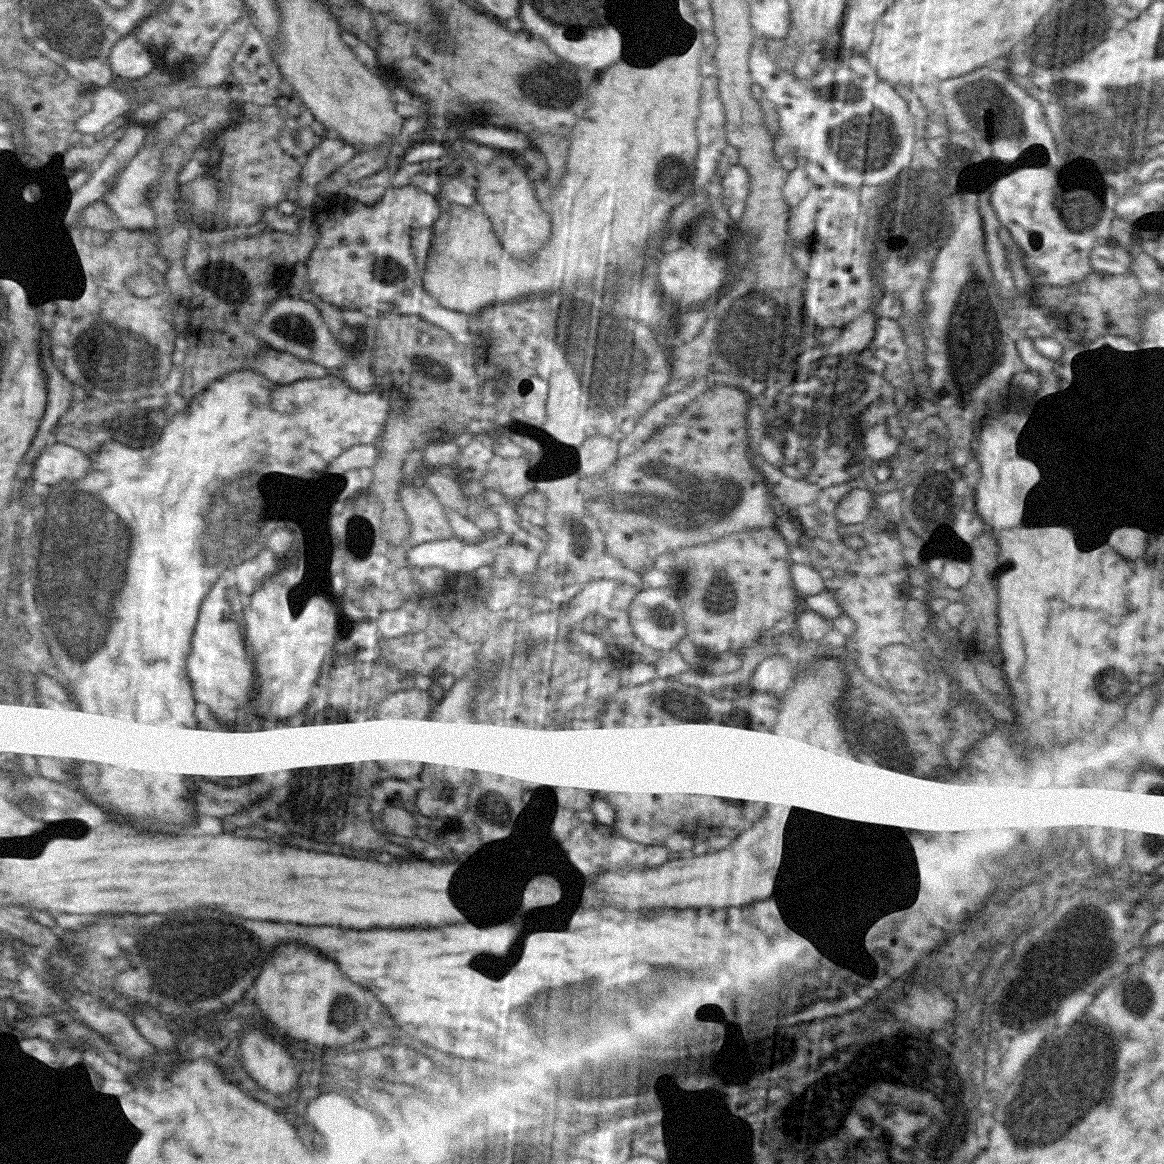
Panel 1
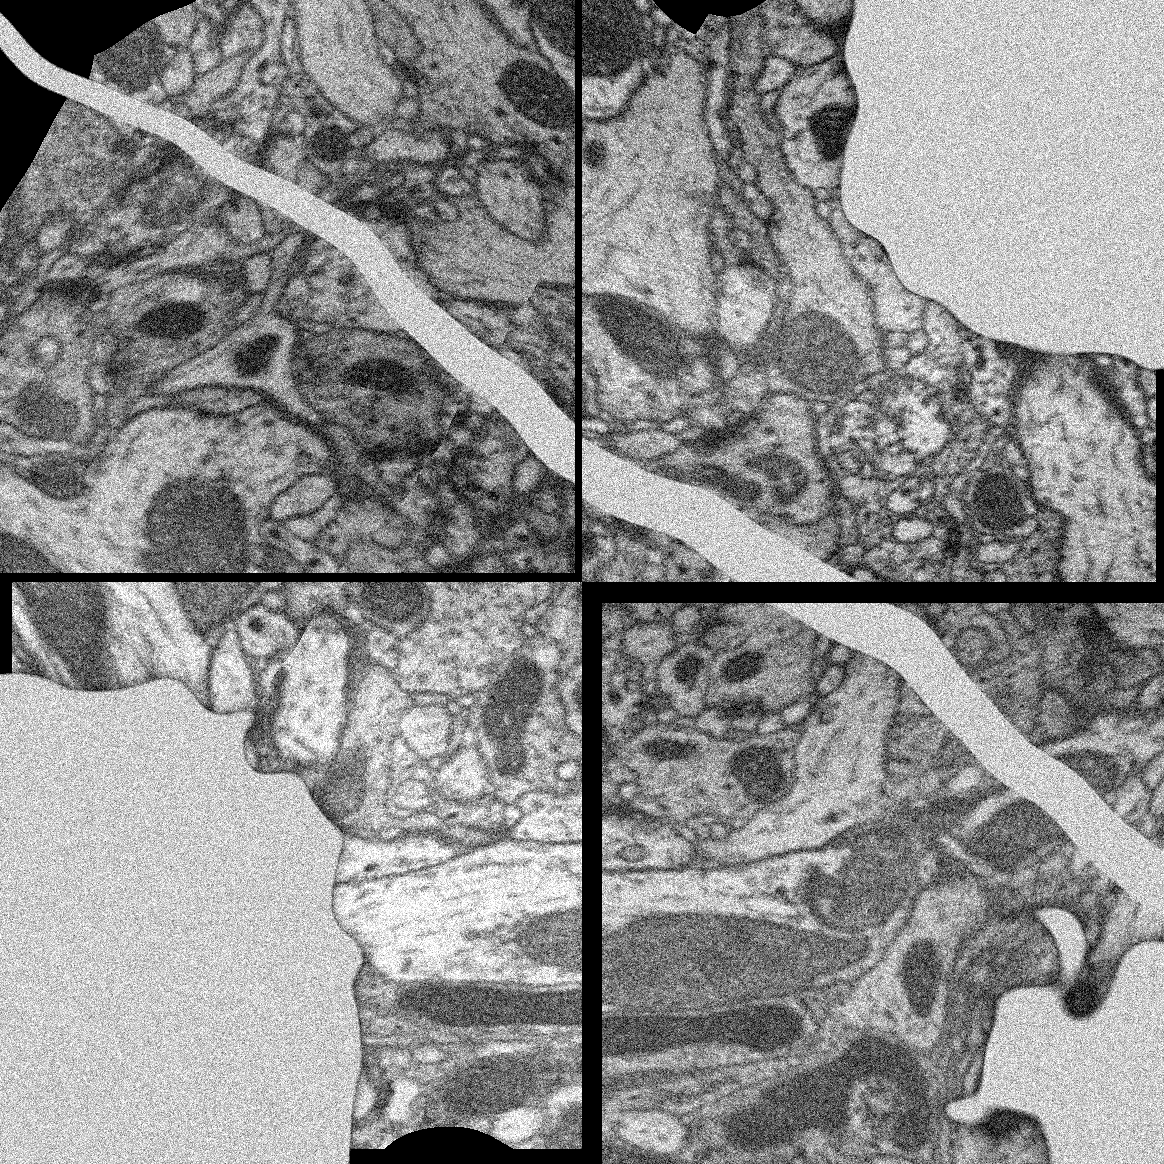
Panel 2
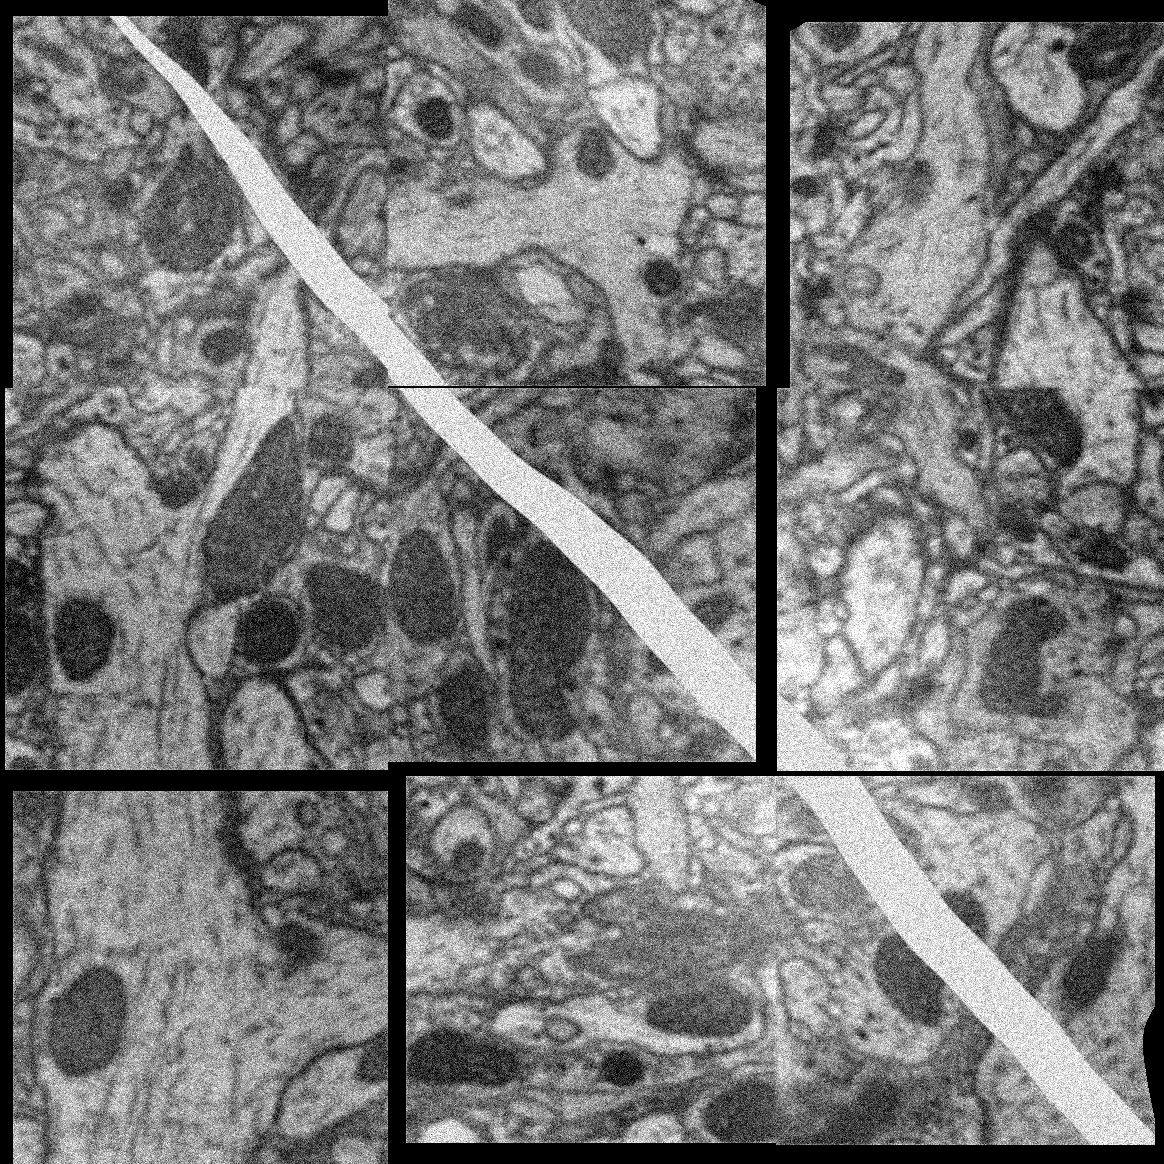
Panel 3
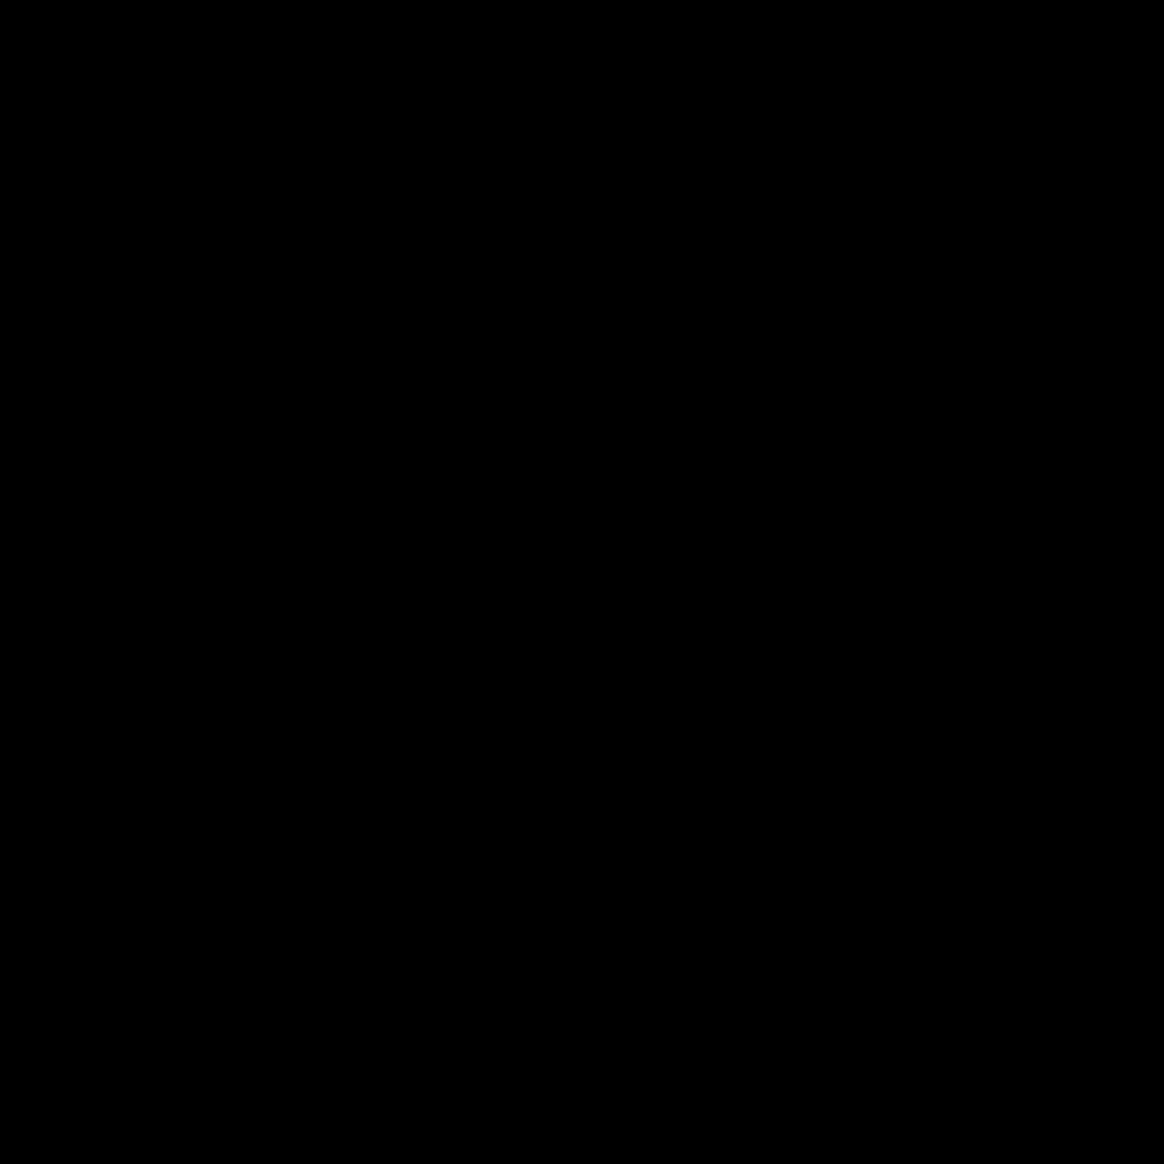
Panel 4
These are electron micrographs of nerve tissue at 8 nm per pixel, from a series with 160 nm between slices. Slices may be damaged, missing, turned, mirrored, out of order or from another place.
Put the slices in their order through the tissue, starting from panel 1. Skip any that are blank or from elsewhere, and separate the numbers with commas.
1, 2, 3

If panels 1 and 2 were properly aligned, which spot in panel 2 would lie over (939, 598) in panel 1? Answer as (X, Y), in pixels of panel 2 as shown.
(987, 565)

